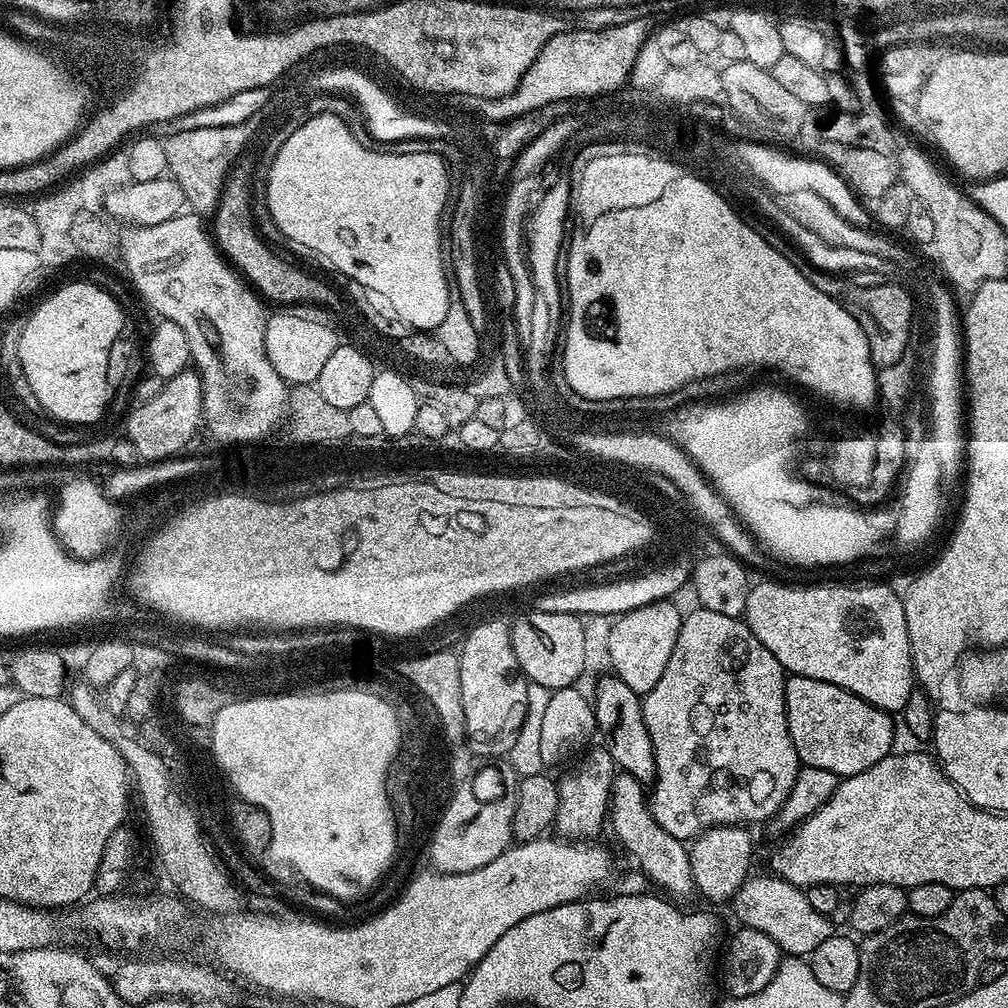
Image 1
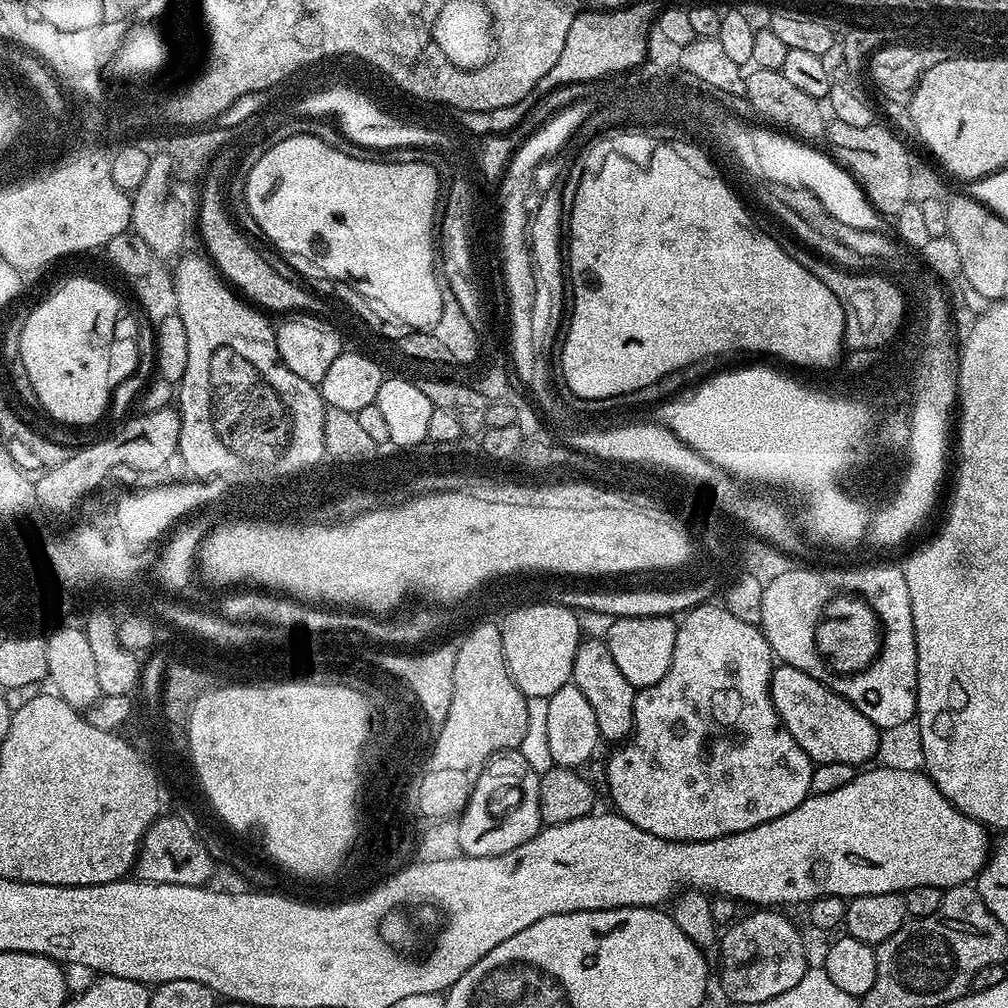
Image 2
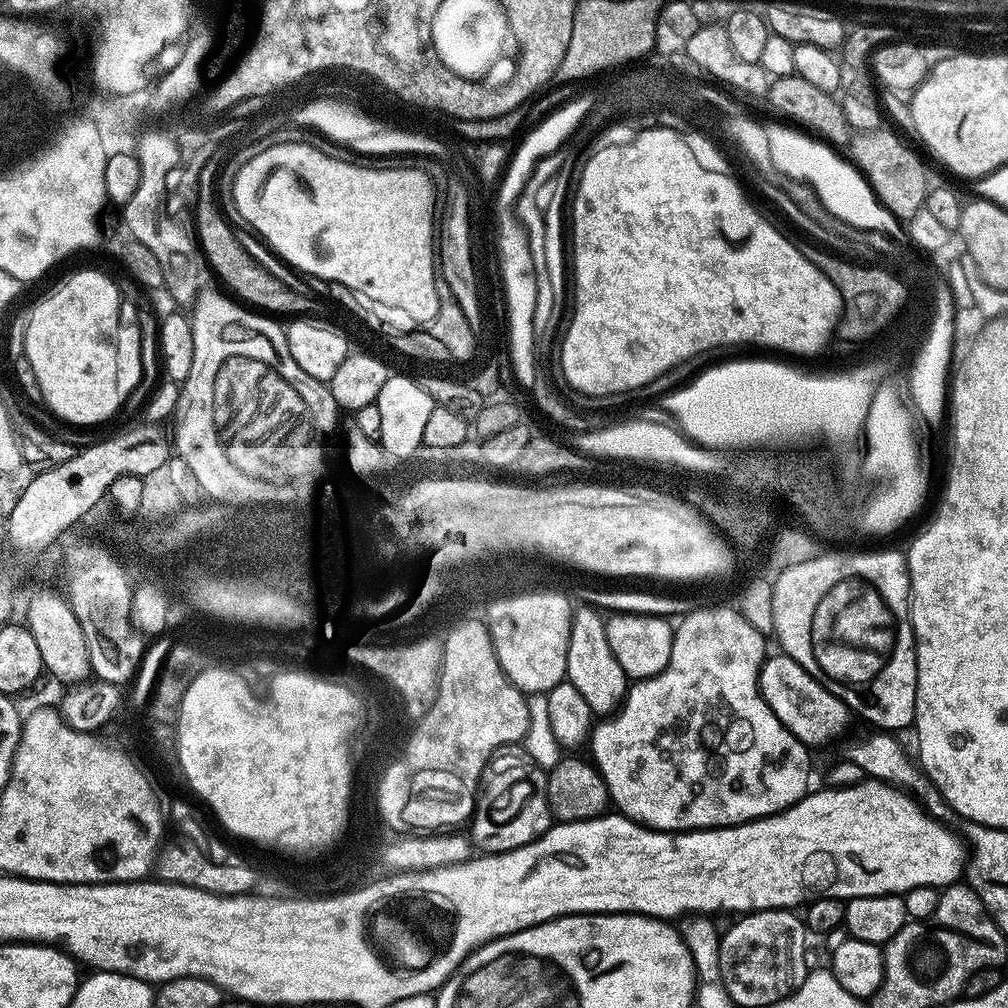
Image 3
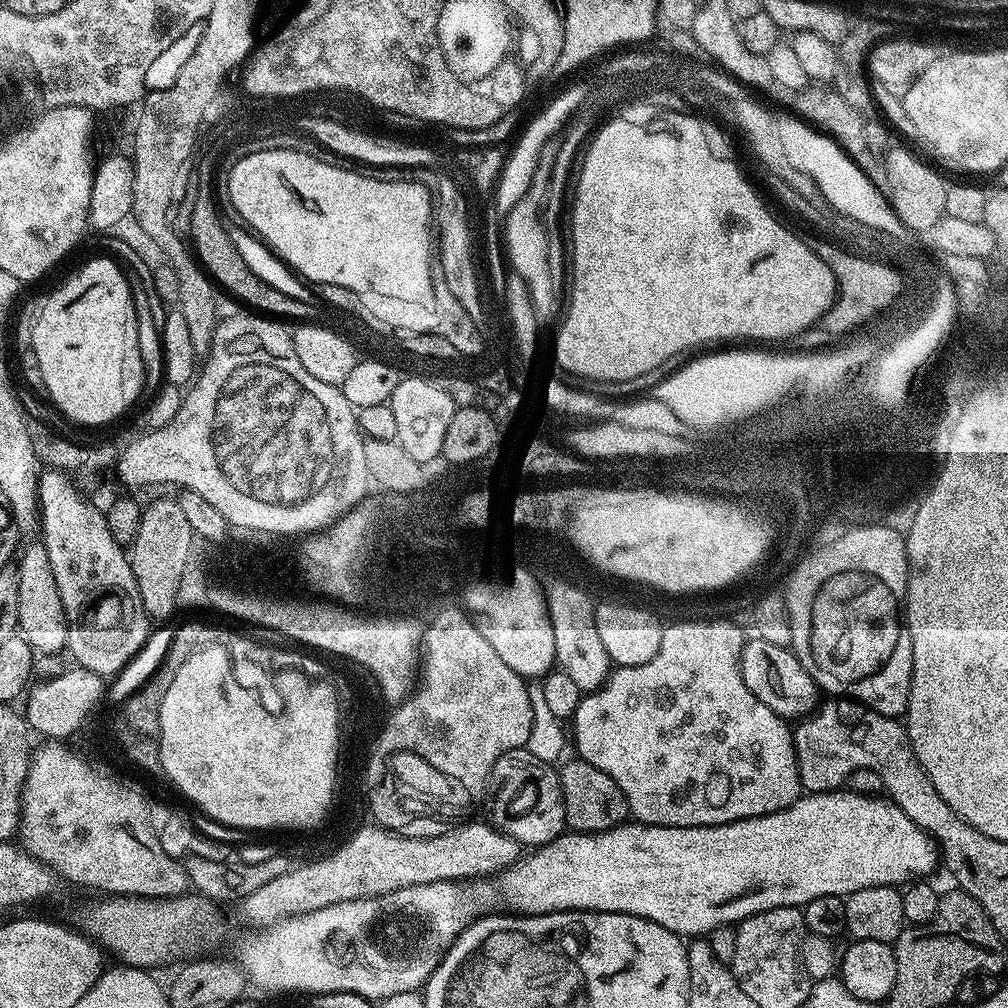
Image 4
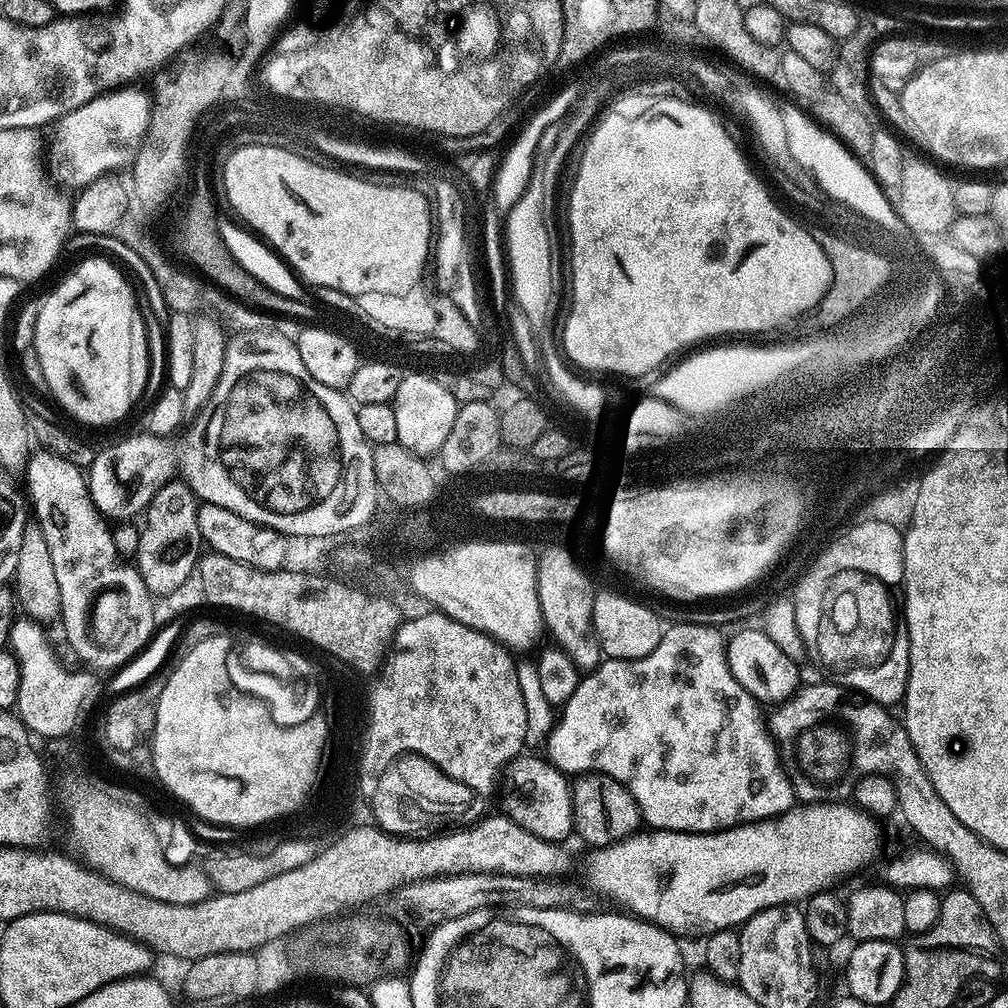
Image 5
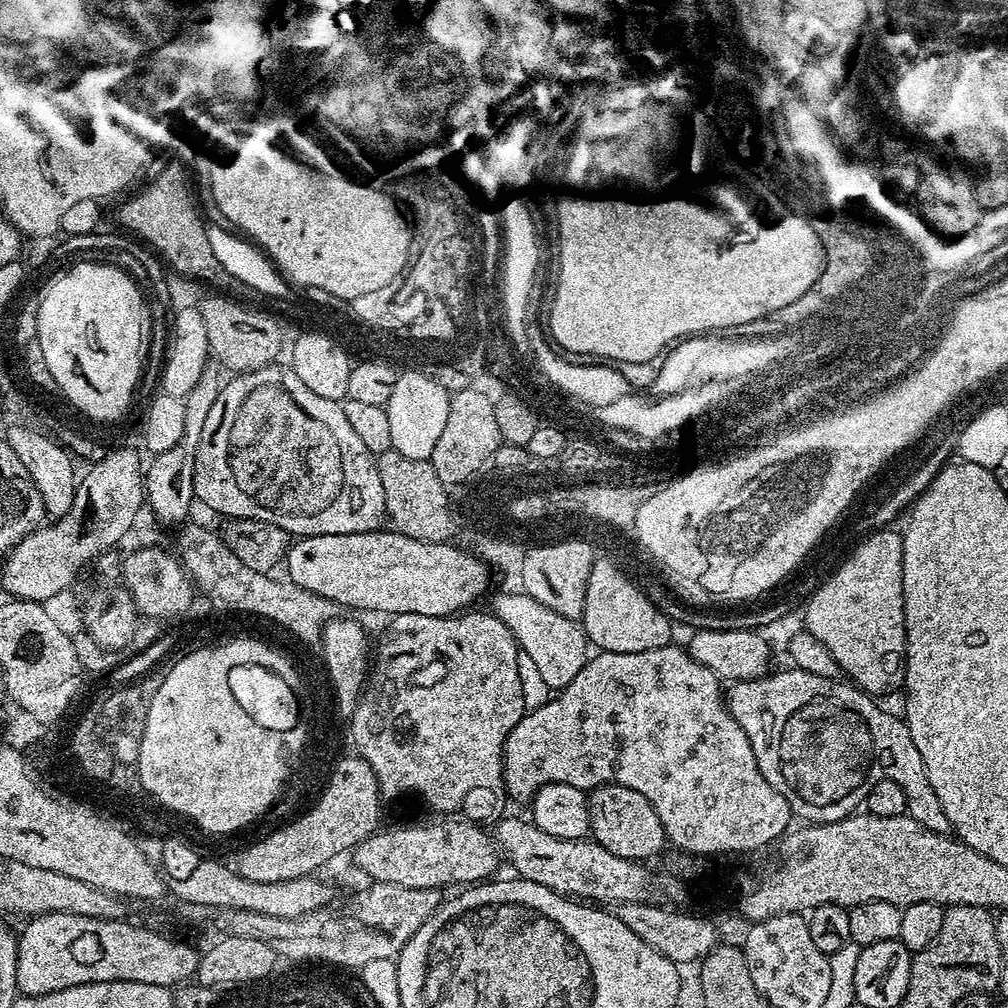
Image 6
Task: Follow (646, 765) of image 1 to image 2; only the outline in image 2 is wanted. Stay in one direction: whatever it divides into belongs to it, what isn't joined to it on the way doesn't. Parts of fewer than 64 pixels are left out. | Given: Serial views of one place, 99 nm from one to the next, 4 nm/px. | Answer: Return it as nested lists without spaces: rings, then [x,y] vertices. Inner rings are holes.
[[[581,639],[578,654],[574,654],[571,683],[589,700],[594,718],[597,719],[601,741],[623,742],[631,736],[637,689],[626,682],[622,670],[618,670],[618,665],[614,663],[614,658],[610,658],[610,650],[603,639]]]

